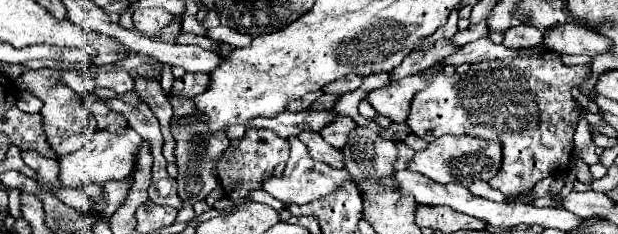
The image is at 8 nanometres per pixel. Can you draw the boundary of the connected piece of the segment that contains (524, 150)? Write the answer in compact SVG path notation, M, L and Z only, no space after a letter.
M537 52L523 54L511 60L491 60L470 66L466 78L461 76L445 76L439 72L429 78L429 86L415 94L411 104L411 114L407 118L409 128L423 138L425 142L433 142L443 134L469 134L485 140L497 140L503 144L503 166L495 178L489 180L491 188L497 188L507 197L517 197L525 190L533 188L535 182L551 176L563 174L569 168L571 150L573 150L573 130L577 126L579 114L573 108L573 90L579 88L591 68L583 66L565 66L561 56L555 52Z

